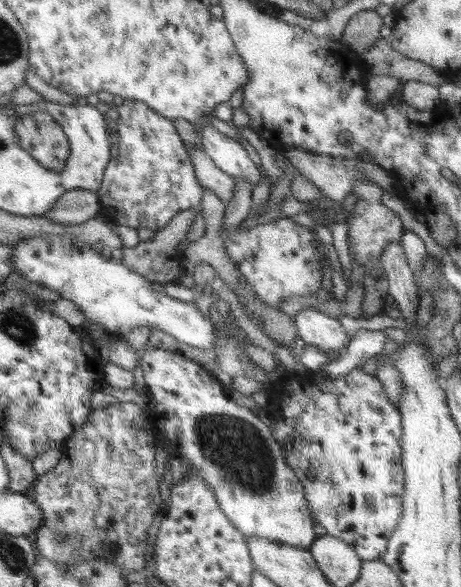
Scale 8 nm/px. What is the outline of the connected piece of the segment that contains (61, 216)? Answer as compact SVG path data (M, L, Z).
M76 189L64 194L42 217L60 224L81 224L91 220L98 212L100 212L100 202L97 192Z

